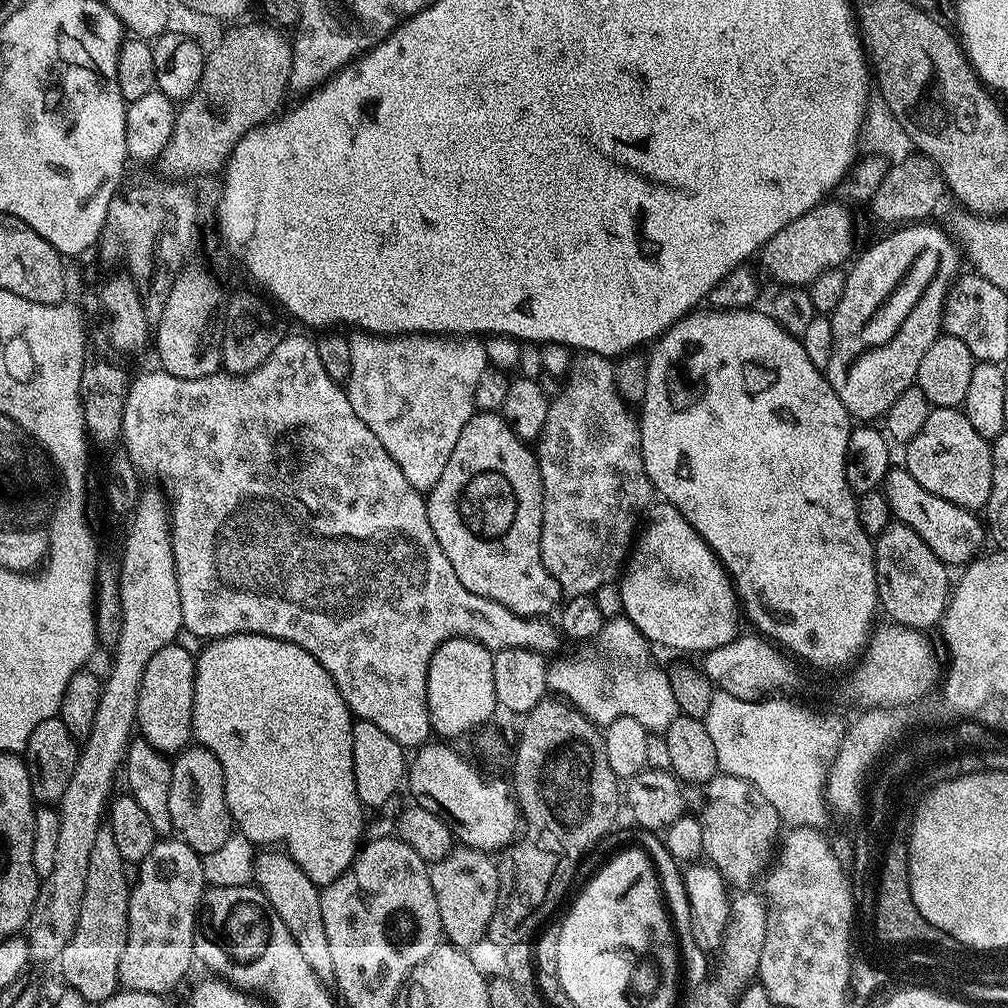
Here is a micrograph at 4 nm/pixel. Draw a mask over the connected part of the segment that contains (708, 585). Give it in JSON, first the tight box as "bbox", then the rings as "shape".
{"bbox":[619,544,742,654],"shape":[[[709,544],[704,548],[637,548],[632,545],[630,552],[636,556],[636,560],[628,557],[627,561],[632,566],[632,572],[636,572],[636,576],[627,576],[628,584],[619,581],[620,588],[628,588],[628,592],[620,592],[622,594],[622,606],[624,607],[623,615],[628,617],[630,622],[634,622],[634,626],[644,635],[645,641],[656,644],[665,644],[668,648],[673,648],[676,652],[697,652],[703,654],[714,650],[718,646],[726,646],[726,642],[730,642],[741,631],[740,620],[742,624],[742,609],[740,601],[736,599],[736,587],[732,584],[732,577],[728,575],[728,571],[724,568],[724,563],[713,554],[712,547]]]}

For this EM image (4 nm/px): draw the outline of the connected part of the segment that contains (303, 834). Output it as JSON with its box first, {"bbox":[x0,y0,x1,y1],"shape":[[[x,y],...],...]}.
{"bbox":[192,634,366,886],"shape":[[[262,634],[222,636],[205,643],[203,651],[196,657],[192,735],[195,743],[199,747],[210,750],[222,766],[226,806],[232,815],[235,831],[245,835],[256,846],[283,845],[288,855],[294,858],[294,862],[298,862],[298,866],[302,866],[306,878],[310,878],[310,882],[314,882],[318,886],[334,882],[334,878],[338,878],[347,868],[352,867],[352,860],[360,851],[362,837],[365,835],[366,809],[360,803],[358,790],[354,786],[353,723],[352,711],[346,706],[332,675],[317,662],[314,654],[302,650],[302,646],[294,646],[294,642],[286,642]]]}

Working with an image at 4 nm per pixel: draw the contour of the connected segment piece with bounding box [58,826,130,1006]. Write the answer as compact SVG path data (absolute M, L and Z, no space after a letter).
M107 826L100 827L90 850L90 870L86 870L86 890L82 894L76 929L58 957L60 972L68 983L65 985L82 994L92 1006L106 1002L121 987L118 964L122 962L122 950L126 950L130 891L130 872L128 876L124 868L127 868L126 862L118 854L114 834Z

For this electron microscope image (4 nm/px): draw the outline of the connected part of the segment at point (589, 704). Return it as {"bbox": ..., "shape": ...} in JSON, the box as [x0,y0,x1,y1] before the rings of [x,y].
{"bbox":[548,652,678,734],"shape":[[[636,652],[618,657],[613,664],[604,660],[554,660],[548,665],[548,691],[563,698],[598,726],[625,716],[638,718],[649,733],[660,734],[678,714],[669,675],[656,668],[646,668]]]}

